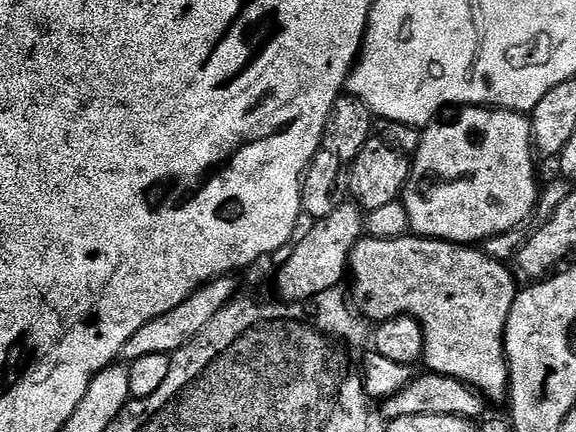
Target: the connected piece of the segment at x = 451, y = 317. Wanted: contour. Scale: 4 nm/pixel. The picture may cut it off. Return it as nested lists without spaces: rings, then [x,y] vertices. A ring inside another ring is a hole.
[[[404,234],[390,240],[366,235],[357,243],[355,250],[351,250],[348,275],[351,280],[353,276],[352,303],[366,321],[414,316],[420,322],[425,335],[423,364],[429,372],[438,372],[441,376],[470,384],[489,402],[504,401],[508,397],[505,327],[519,291],[518,281],[508,263],[491,258],[480,247],[452,244],[449,240],[430,240],[416,234]]]

